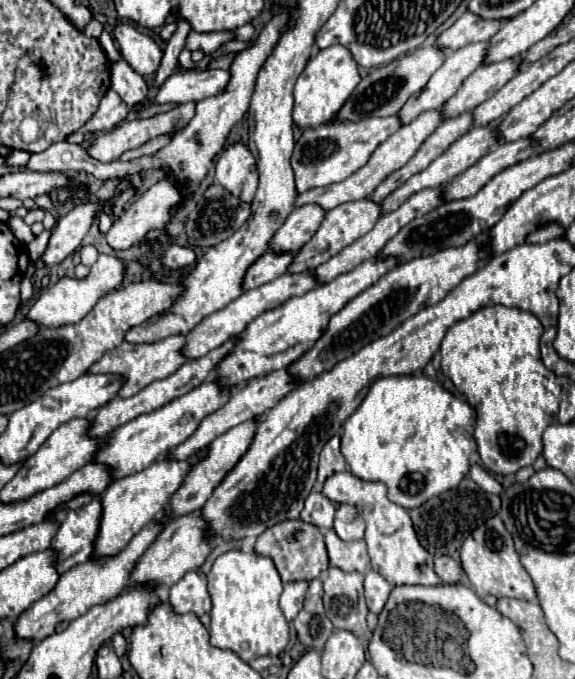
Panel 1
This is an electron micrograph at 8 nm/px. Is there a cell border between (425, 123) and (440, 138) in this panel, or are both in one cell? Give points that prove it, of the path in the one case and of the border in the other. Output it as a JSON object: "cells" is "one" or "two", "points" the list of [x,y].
{"cells":"two","points":[[377,188],[392,172],[398,171],[404,164],[408,163],[408,160],[418,152],[418,148],[422,147],[424,140],[443,121]]}

